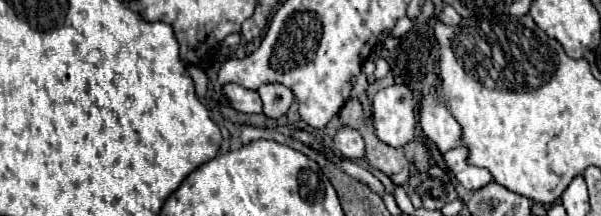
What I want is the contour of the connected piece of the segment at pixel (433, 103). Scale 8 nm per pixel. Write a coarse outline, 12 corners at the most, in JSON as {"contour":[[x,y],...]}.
{"contour":[[435,92],[419,102],[423,134],[443,154],[461,144],[461,126]]}

